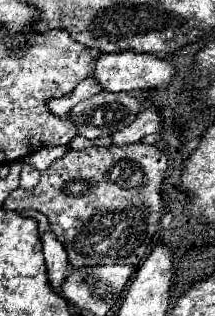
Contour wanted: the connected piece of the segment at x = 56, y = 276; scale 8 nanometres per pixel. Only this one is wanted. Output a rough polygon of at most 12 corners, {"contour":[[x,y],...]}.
{"contour":[[51,230],[41,236],[49,282],[61,292],[67,254]]}

